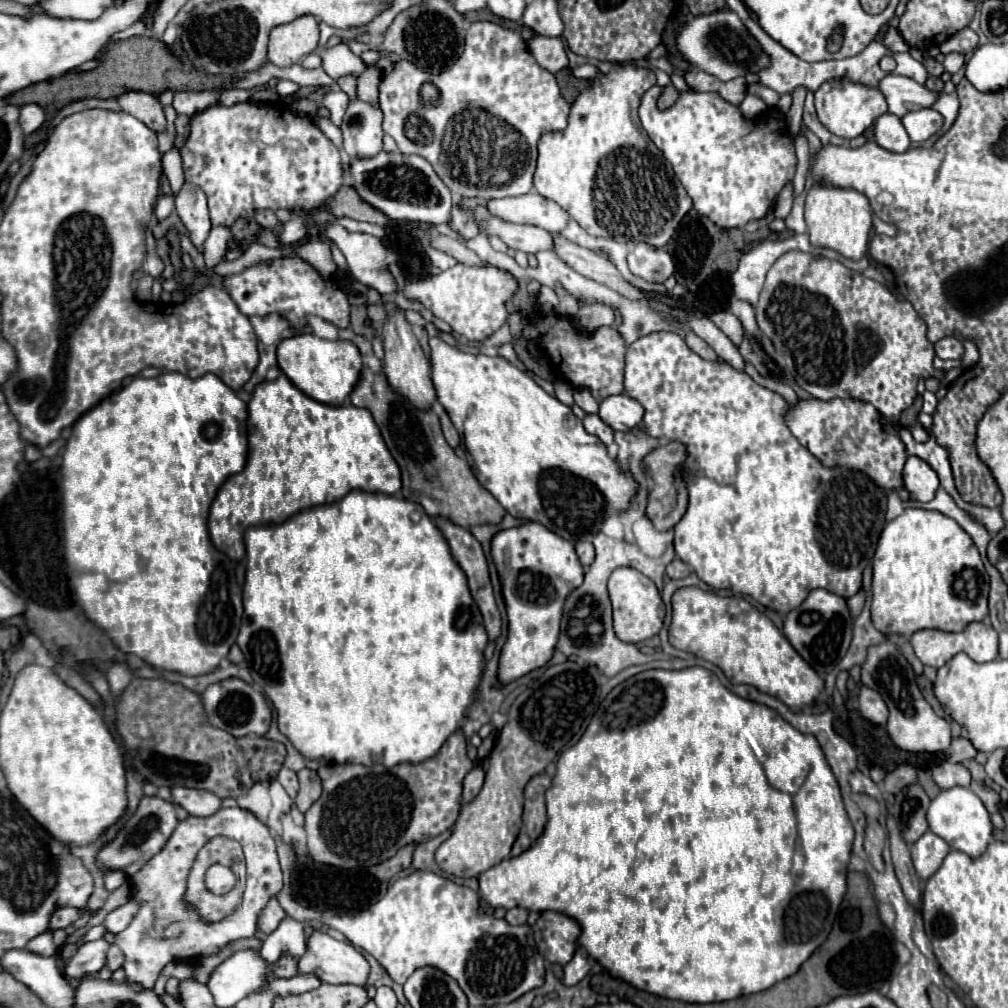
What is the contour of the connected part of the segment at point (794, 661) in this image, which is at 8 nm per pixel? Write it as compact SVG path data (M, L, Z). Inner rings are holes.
M697 586L679 588L673 594L673 620L669 642L677 650L691 652L719 666L733 684L749 684L785 702L791 710L813 704L825 682L789 646L789 640L753 604L739 596L717 596Z

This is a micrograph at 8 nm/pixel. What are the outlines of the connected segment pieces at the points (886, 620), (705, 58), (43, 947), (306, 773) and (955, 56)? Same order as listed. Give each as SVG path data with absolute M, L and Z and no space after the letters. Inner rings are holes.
M905 508L901 516L887 522L881 532L875 556L873 556L873 602L871 622L883 634L911 636L923 628L939 628L945 632L961 632L969 622L987 618L989 576L985 574L981 556L973 546L973 540L953 518L945 518L935 510Z
M731 10L697 16L695 20L687 22L677 36L677 50L695 68L713 74L719 80L731 80L745 76L747 72L759 72L769 64L769 56L761 50L759 42L749 34L739 16Z
M47 930L47 932L39 934L39 936L35 936L27 944L27 950L35 952L35 954L41 954L41 956L55 956L57 954L57 946L53 944L53 934Z
M303 768L297 772L299 776L299 794L295 798L295 804L301 812L307 812L311 808L311 804L321 796L321 778L315 770L309 770L309 768Z
M951 52L951 54L947 54L947 56L945 56L945 60L943 60L945 70L947 70L947 72L951 72L951 74L955 74L963 64L965 64L965 56L963 56L963 54L959 54L959 52Z

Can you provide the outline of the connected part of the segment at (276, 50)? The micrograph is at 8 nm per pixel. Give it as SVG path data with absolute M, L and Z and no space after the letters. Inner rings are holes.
M301 16L289 24L281 24L271 30L269 62L275 66L297 64L317 48L317 42L319 26L313 16Z

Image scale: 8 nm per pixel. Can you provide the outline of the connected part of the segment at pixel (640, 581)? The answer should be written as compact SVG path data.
M621 566L613 570L609 578L609 598L613 604L613 628L619 640L637 644L655 636L661 630L663 616L665 616L661 594L655 588L655 584L639 570L633 570L629 566Z

